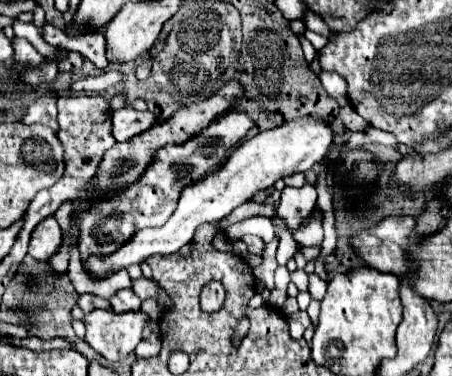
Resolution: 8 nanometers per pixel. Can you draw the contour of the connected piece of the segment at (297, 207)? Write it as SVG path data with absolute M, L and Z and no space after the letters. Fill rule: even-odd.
M305 183L299 189L285 187L277 209L277 217L285 221L289 231L295 231L313 213L315 201L317 201L317 191L311 183Z

